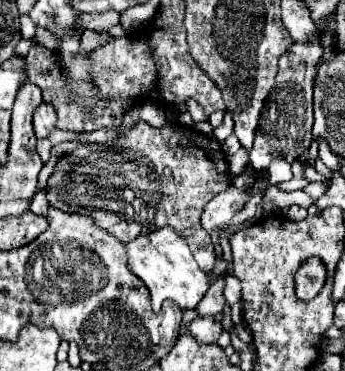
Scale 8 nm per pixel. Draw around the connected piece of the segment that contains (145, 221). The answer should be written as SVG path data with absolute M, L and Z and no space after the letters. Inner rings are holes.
M177 120L167 122L161 128L137 122L133 130L121 134L113 142L83 144L61 158L47 182L47 200L51 206L63 208L65 212L87 212L89 216L95 216L95 222L101 228L105 228L125 244L135 240L137 236L155 232L163 226L171 226L191 246L191 250L199 252L201 246L205 246L207 238L199 224L199 216L205 204L215 194L225 190L231 180L233 176L229 174L229 164L225 162L225 154L219 150L215 138L187 128Z

